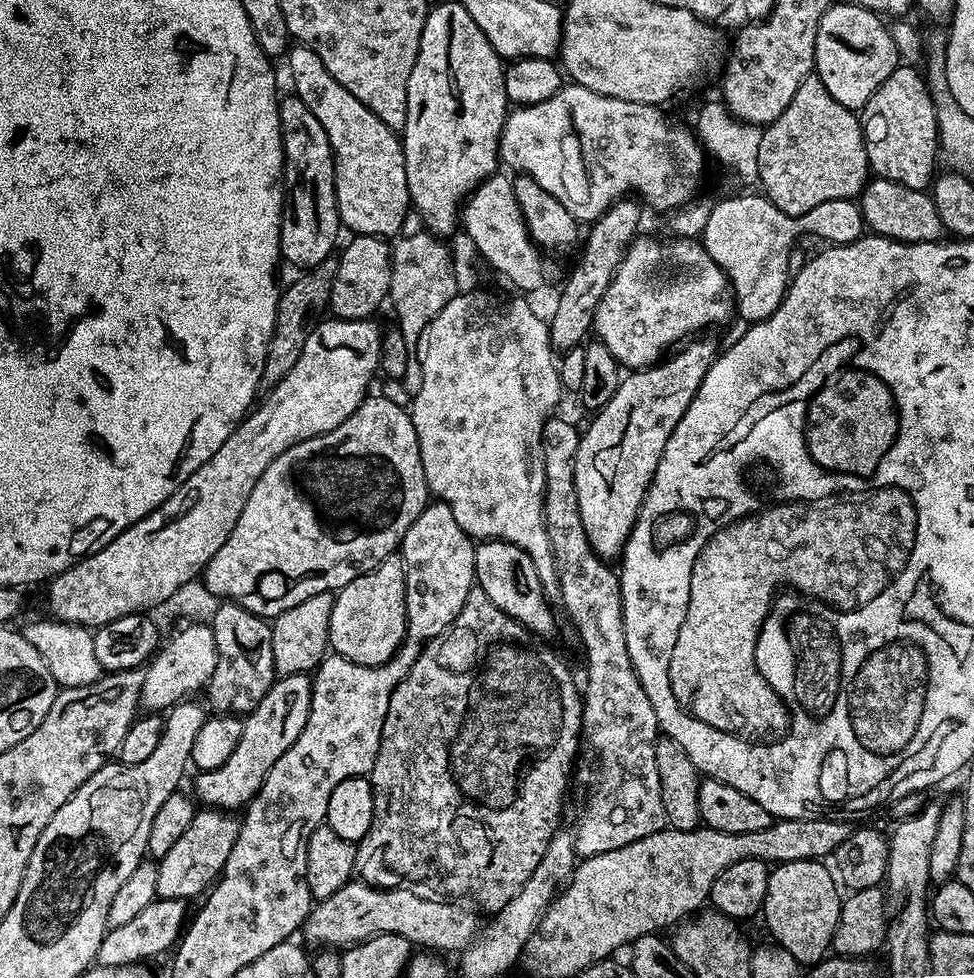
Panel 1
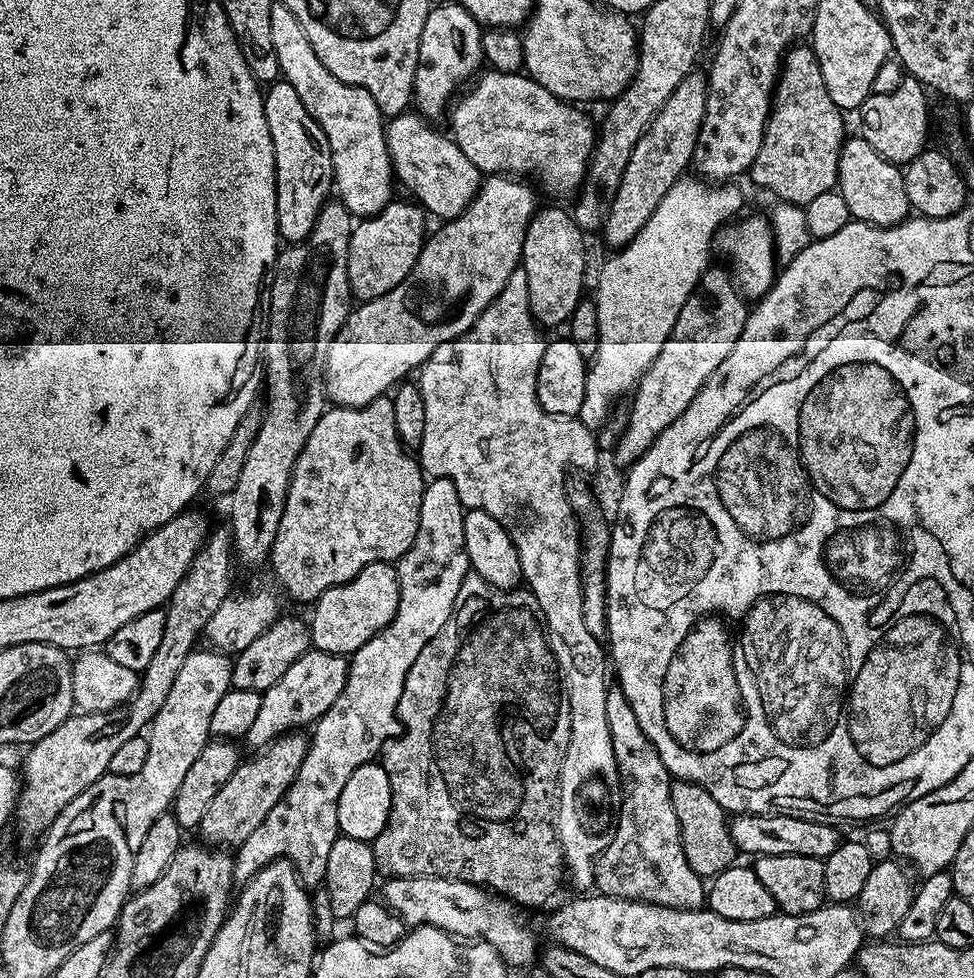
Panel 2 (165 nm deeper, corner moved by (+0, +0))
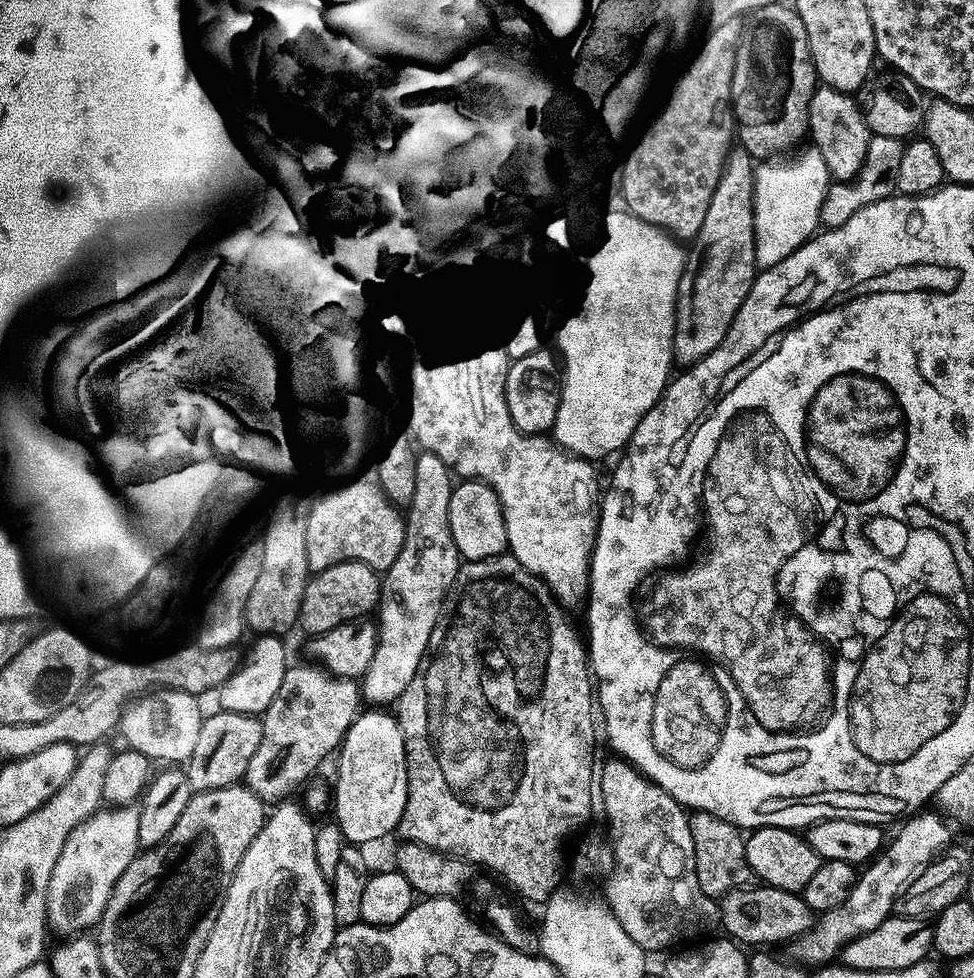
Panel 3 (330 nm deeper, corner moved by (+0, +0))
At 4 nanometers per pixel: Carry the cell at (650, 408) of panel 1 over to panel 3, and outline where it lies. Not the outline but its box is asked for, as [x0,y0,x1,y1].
[676,150,756,366]

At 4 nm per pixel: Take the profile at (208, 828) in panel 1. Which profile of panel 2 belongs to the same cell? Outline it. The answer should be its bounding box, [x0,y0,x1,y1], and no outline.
[198,730,309,846]

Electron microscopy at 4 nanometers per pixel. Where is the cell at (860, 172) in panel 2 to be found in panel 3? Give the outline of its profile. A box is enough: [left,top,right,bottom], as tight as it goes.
[810,87,873,181]

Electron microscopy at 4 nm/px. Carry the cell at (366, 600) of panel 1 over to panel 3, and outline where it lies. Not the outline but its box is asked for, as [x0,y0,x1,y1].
[303,560,382,634]

